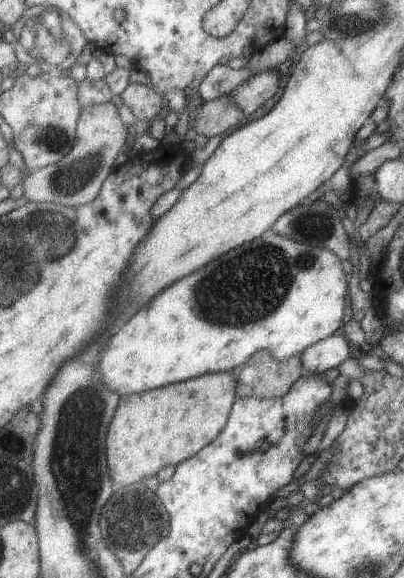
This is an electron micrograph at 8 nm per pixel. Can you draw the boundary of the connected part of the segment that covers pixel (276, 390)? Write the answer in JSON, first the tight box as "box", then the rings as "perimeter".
{"box":[233,350,303,398],"perimeter":[[[257,350],[243,365],[233,368],[237,398],[276,398],[284,396],[301,375],[303,366],[297,356],[277,361],[268,351]]]}

